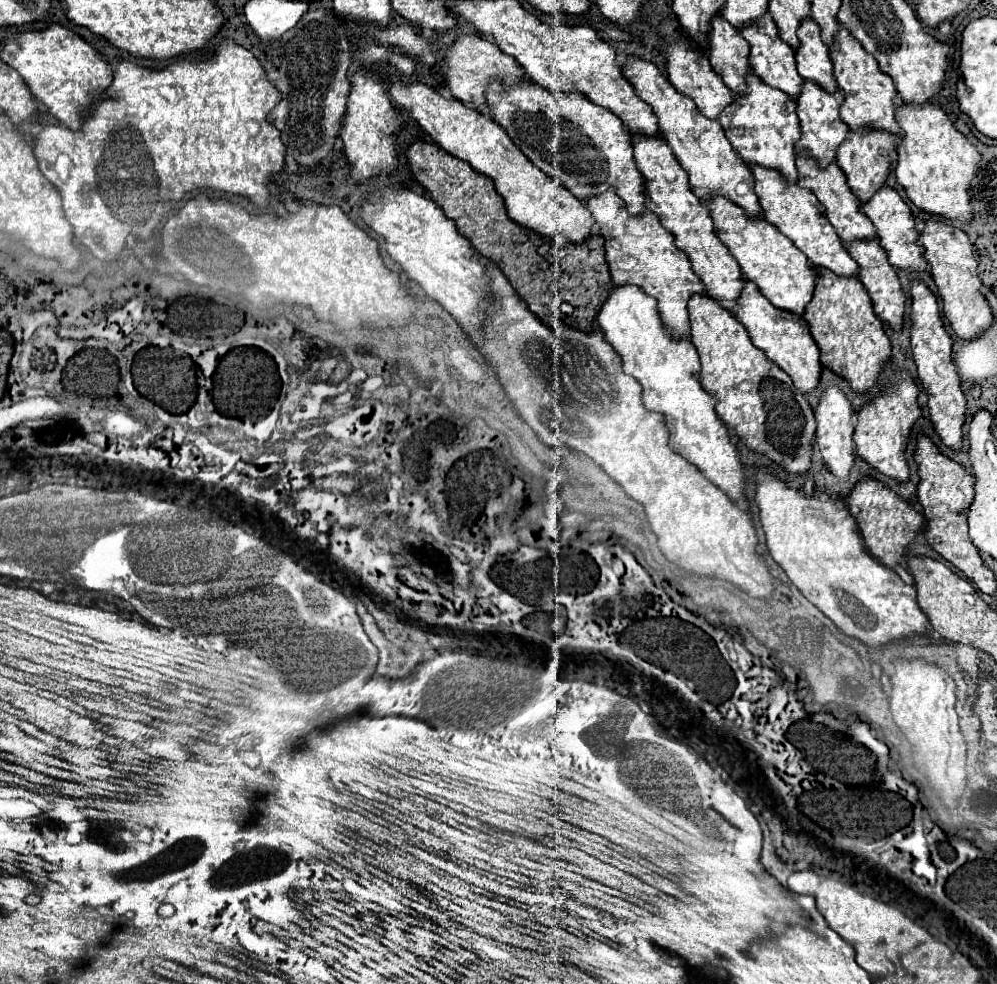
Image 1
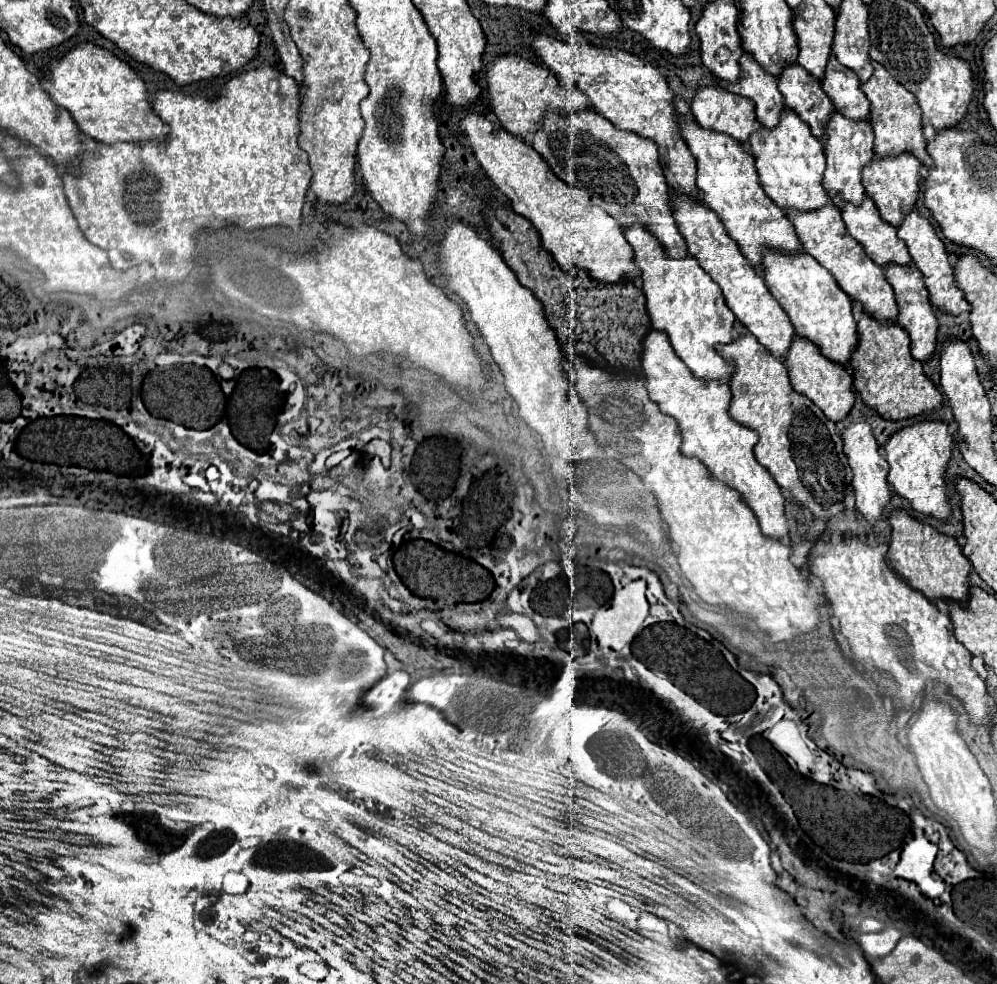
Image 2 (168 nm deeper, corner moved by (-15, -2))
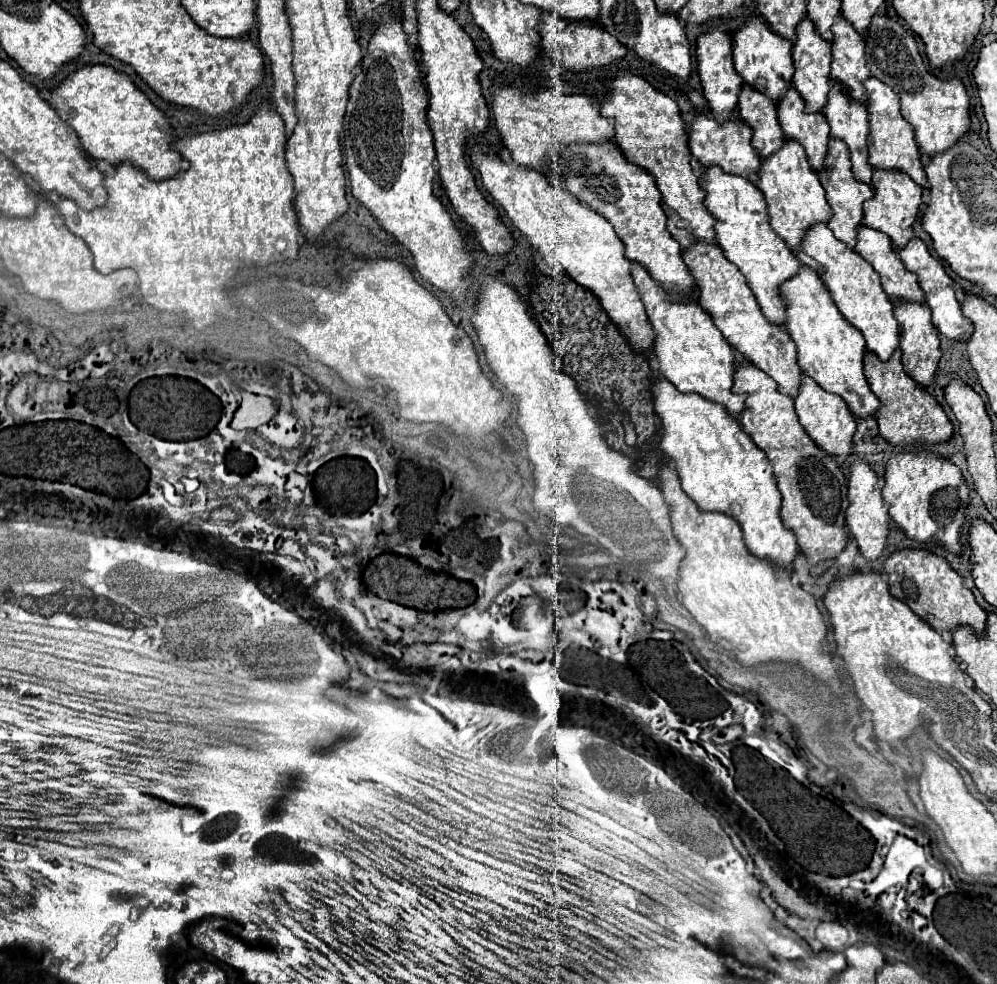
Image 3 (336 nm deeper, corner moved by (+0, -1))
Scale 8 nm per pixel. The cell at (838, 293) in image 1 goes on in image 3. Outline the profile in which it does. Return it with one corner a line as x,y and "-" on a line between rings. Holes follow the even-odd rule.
897,350
887,362
881,362
875,354
867,352
865,356
865,378
871,386
871,390
881,400
881,408
877,410
877,422
881,436
897,446
897,444
941,444
949,442
953,436
953,426
949,418
945,416
943,408
937,404
937,400
921,386
917,384
909,374
905,374
901,364
901,352

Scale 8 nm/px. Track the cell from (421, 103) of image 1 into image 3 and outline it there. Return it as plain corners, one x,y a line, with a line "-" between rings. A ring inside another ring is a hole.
475,150
471,154
471,162
479,170
485,190
497,204
505,208
511,222
529,238
531,246
535,246
543,254
551,250
553,256
563,264
567,274
579,286
591,290
599,298
613,324
617,324
625,332
625,336
629,336
633,352
651,354
655,346
655,332
647,320
639,290
633,284
631,262
625,258
625,246
615,234
613,226
597,212
585,208
565,188
553,186
545,178
545,174
537,170
507,164
483,150

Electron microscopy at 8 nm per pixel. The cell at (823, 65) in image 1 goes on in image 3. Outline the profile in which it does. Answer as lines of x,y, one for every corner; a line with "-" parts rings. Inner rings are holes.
833,82
833,88
829,92
829,100
825,106
825,118
831,126
831,136
847,144
855,178
871,186
873,166
867,160
869,158
867,154
867,136
869,136
867,108
863,108
859,102
853,102
843,92
841,84

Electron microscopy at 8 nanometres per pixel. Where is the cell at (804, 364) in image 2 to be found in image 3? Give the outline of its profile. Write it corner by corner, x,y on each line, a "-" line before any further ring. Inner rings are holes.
803,374
801,390
795,398
795,410
805,432
809,432
809,438
815,440
815,444
823,448
823,452
833,456
839,464
843,464
845,458
853,454
853,434
857,426
855,426
855,418
851,416
849,408
845,408
845,402
839,396
825,392
819,384
815,384
809,376

